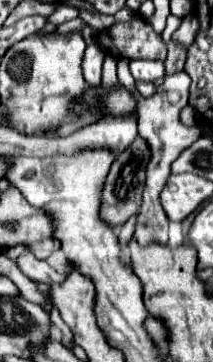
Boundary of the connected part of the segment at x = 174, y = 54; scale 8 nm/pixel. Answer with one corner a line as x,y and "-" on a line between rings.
170,40
168,44
168,58
166,58
166,76
174,74
174,72
180,72
184,68
184,62
186,62
186,46
180,46
176,42

